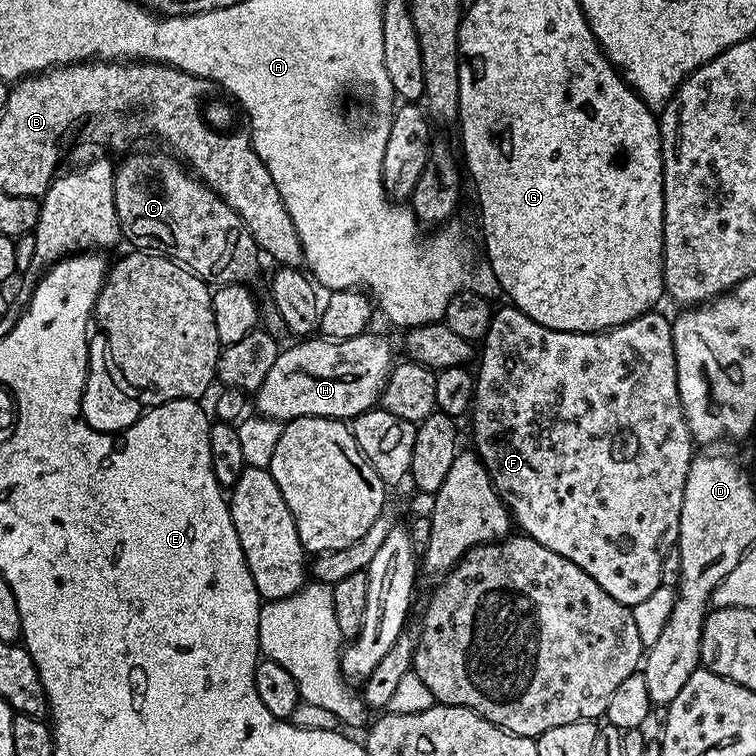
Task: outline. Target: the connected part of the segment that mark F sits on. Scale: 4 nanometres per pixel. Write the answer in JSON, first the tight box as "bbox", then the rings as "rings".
{"bbox":[470,307,694,606],"rings":[[[497,307],[492,313],[482,347],[484,349],[478,352],[480,369],[477,367],[474,372],[476,396],[470,409],[472,440],[476,443],[474,451],[484,463],[500,500],[508,507],[515,527],[517,524],[520,527],[517,529],[534,538],[534,542],[542,542],[546,550],[554,550],[554,554],[562,554],[562,558],[574,562],[574,566],[582,566],[582,570],[586,570],[586,574],[590,574],[590,578],[594,578],[610,598],[629,606],[643,602],[649,594],[654,594],[654,590],[662,587],[662,558],[666,558],[666,550],[677,547],[680,539],[682,494],[686,490],[688,465],[694,459],[694,441],[678,394],[672,320],[664,317],[660,310],[653,310],[607,332],[563,332],[534,322],[534,318],[522,314],[517,308]]]}

